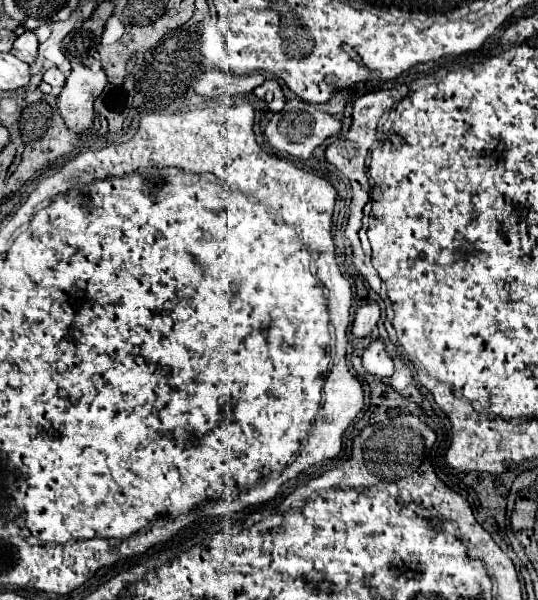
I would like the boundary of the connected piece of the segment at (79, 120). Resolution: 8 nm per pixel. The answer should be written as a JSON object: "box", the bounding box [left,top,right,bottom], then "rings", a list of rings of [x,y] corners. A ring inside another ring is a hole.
{"box":[57,65,107,133],"rings":[[[75,65],[63,91],[57,97],[57,109],[65,121],[65,127],[73,133],[83,133],[93,125],[93,103],[107,85],[103,71],[93,71],[83,65]]]}

